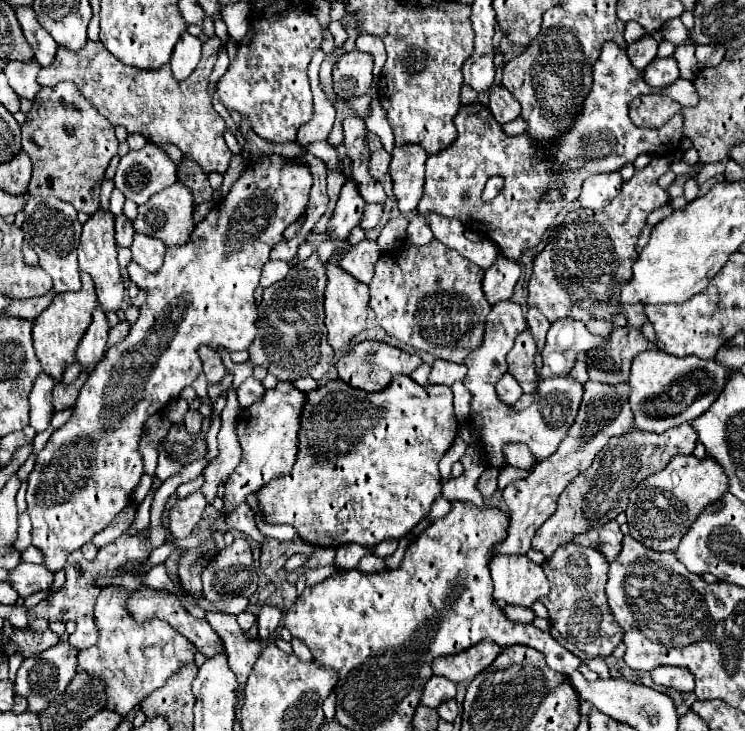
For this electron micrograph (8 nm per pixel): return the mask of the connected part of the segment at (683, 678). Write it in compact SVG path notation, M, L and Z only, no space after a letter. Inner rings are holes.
M655 667L651 671L651 677L657 685L665 685L665 687L675 687L683 693L693 691L695 681L693 681L693 673L685 667Z

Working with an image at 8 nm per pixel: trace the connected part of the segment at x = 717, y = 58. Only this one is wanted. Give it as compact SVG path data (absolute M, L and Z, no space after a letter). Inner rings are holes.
M699 45L697 47L697 53L695 53L697 61L707 63L707 67L721 63L723 55L725 55L725 49L723 47L717 47L717 45Z

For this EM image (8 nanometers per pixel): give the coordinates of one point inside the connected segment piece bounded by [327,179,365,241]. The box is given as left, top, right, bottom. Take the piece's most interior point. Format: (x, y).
(347, 213)

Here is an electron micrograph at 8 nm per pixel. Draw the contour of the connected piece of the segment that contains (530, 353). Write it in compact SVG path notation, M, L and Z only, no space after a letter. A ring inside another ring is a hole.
M525 329L525 333L521 333L515 339L515 347L509 351L507 355L507 363L509 363L509 373L519 381L529 381L531 375L535 375L535 351L537 351L537 343L535 337L531 335L529 329Z

